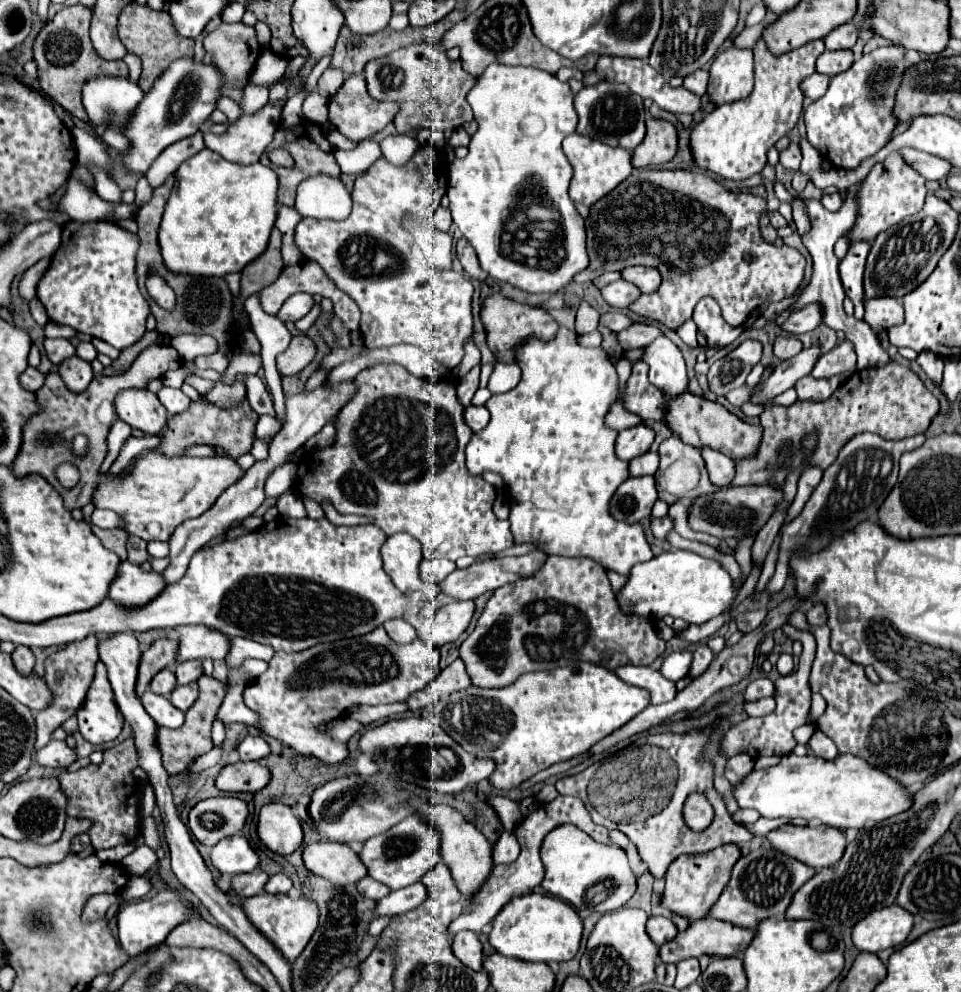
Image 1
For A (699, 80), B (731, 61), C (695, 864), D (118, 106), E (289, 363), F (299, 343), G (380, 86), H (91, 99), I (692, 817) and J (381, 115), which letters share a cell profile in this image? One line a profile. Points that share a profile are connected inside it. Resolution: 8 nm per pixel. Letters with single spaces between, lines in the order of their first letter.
A
B
C
D H
E F
G
I
J

